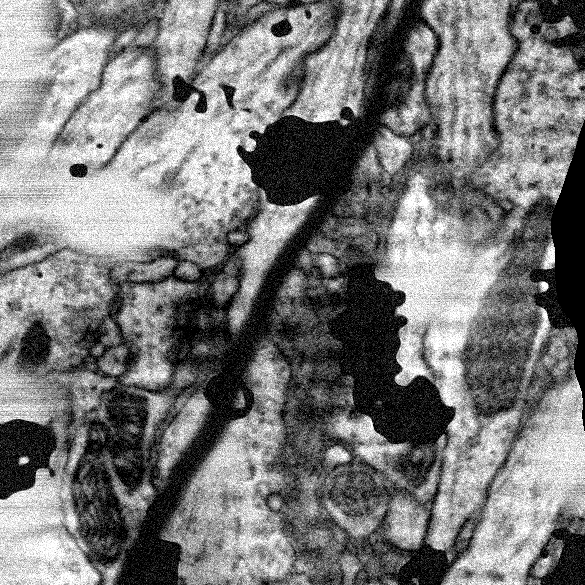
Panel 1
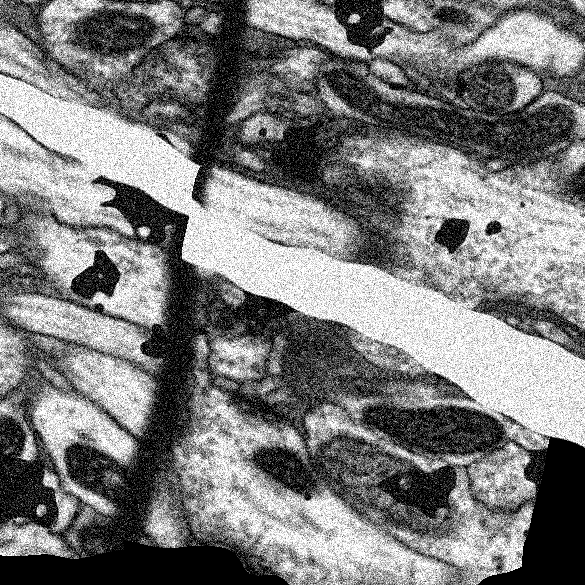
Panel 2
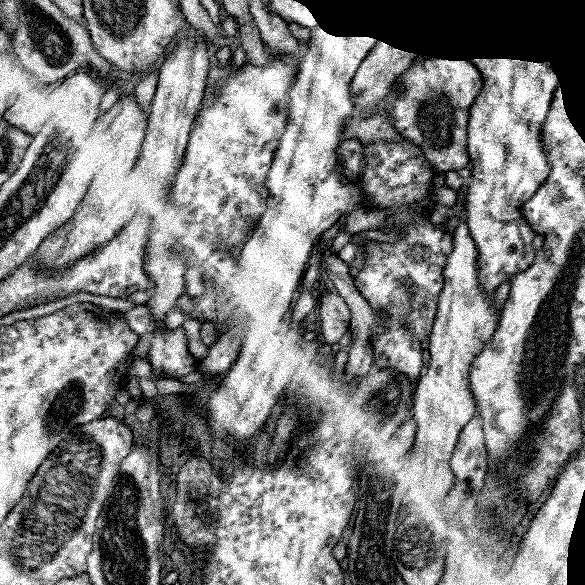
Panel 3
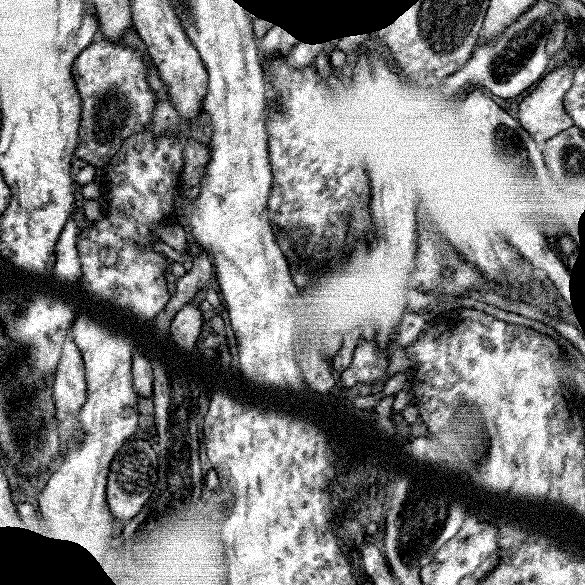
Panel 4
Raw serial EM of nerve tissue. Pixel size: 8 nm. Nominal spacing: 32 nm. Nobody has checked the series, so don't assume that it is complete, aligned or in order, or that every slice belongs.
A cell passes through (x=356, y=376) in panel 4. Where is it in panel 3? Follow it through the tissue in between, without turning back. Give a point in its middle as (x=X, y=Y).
(x=169, y=349)

